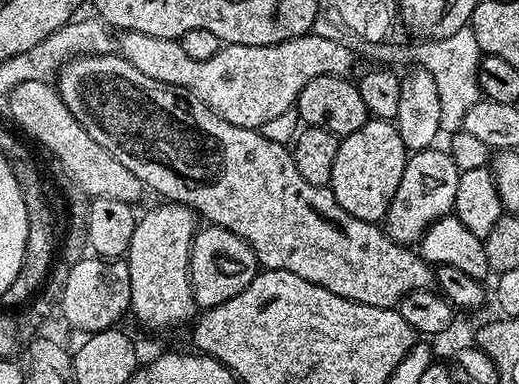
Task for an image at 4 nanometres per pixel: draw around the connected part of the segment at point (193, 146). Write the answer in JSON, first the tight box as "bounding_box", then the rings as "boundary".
{"bounding_box":[54,52,433,309],"boundary":[[[115,52],[75,56],[65,62],[59,72],[65,74],[66,77],[57,74],[54,80],[56,92],[59,93],[62,103],[66,103],[66,107],[70,107],[70,115],[74,115],[74,119],[78,119],[78,123],[82,123],[82,127],[86,127],[86,131],[90,131],[90,136],[97,143],[102,143],[102,147],[106,147],[106,151],[110,151],[110,155],[114,155],[114,159],[118,159],[118,163],[123,163],[130,171],[134,171],[134,175],[138,175],[140,182],[151,192],[153,189],[154,192],[161,193],[164,196],[161,198],[168,201],[177,201],[180,205],[188,205],[205,222],[222,227],[226,231],[234,231],[234,235],[246,239],[246,243],[250,243],[250,247],[254,251],[257,262],[264,269],[290,271],[318,287],[326,287],[326,291],[330,291],[334,295],[342,295],[344,299],[382,309],[397,308],[400,300],[406,295],[410,295],[410,291],[433,288],[433,266],[429,265],[415,248],[399,245],[396,240],[388,236],[379,224],[363,221],[354,215],[350,215],[350,211],[346,211],[346,207],[342,207],[342,203],[338,203],[338,199],[334,199],[331,188],[306,183],[306,179],[302,179],[302,175],[298,172],[298,167],[294,163],[288,145],[274,143],[255,129],[247,129],[246,127],[238,127],[234,123],[226,123],[226,119],[219,117],[209,105],[202,103],[202,99],[193,97],[191,93],[185,93],[183,89],[176,85],[158,83],[158,79],[149,79],[148,76],[142,75],[142,71],[138,71],[138,67],[134,67],[127,59]]]}

